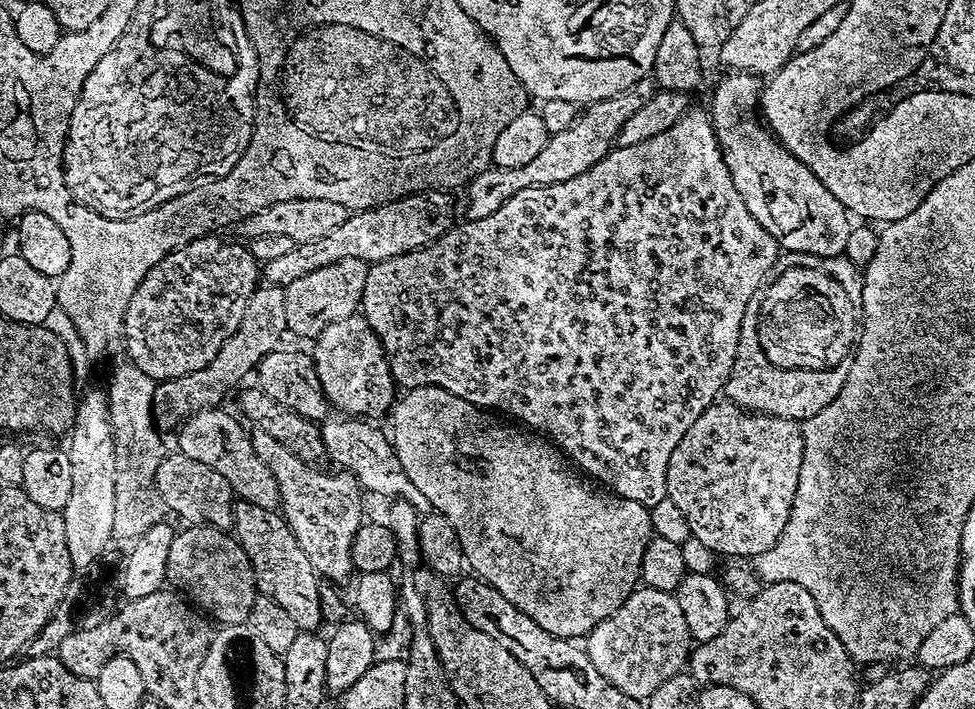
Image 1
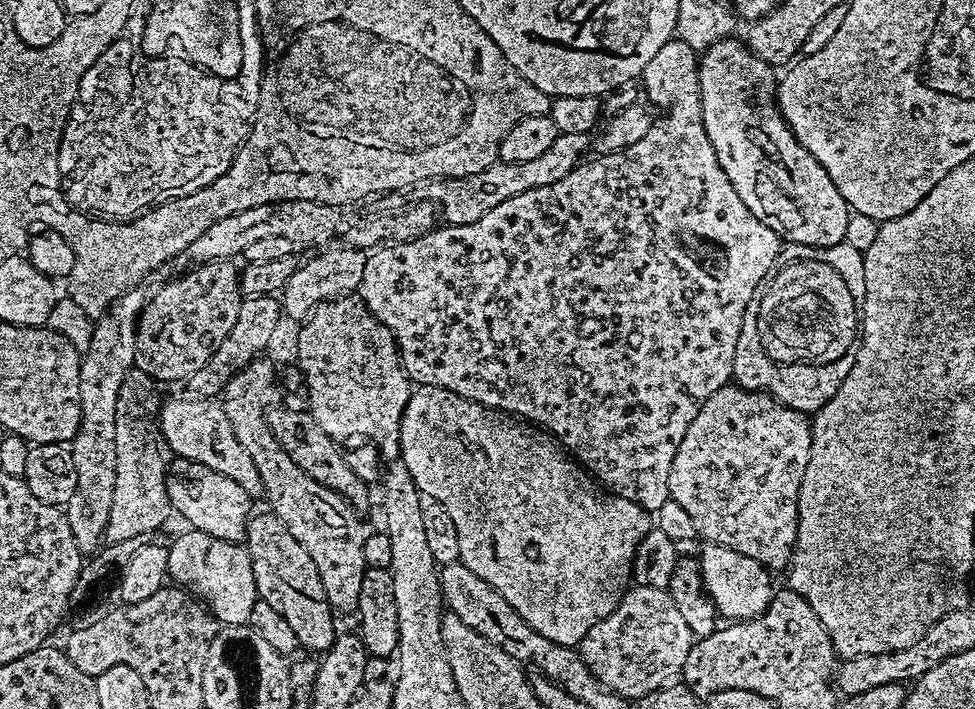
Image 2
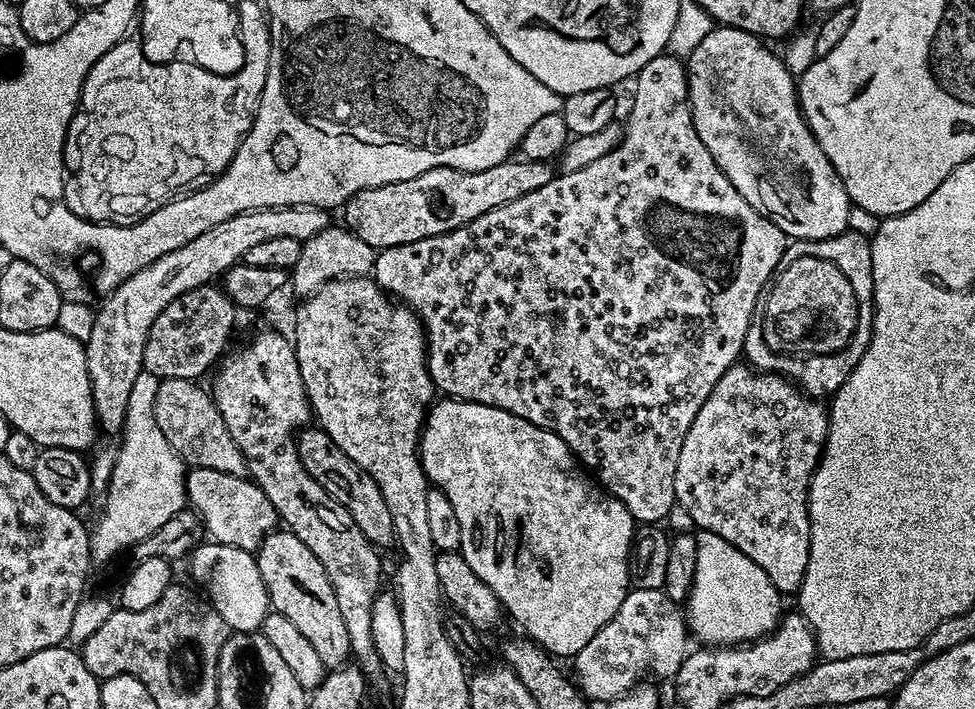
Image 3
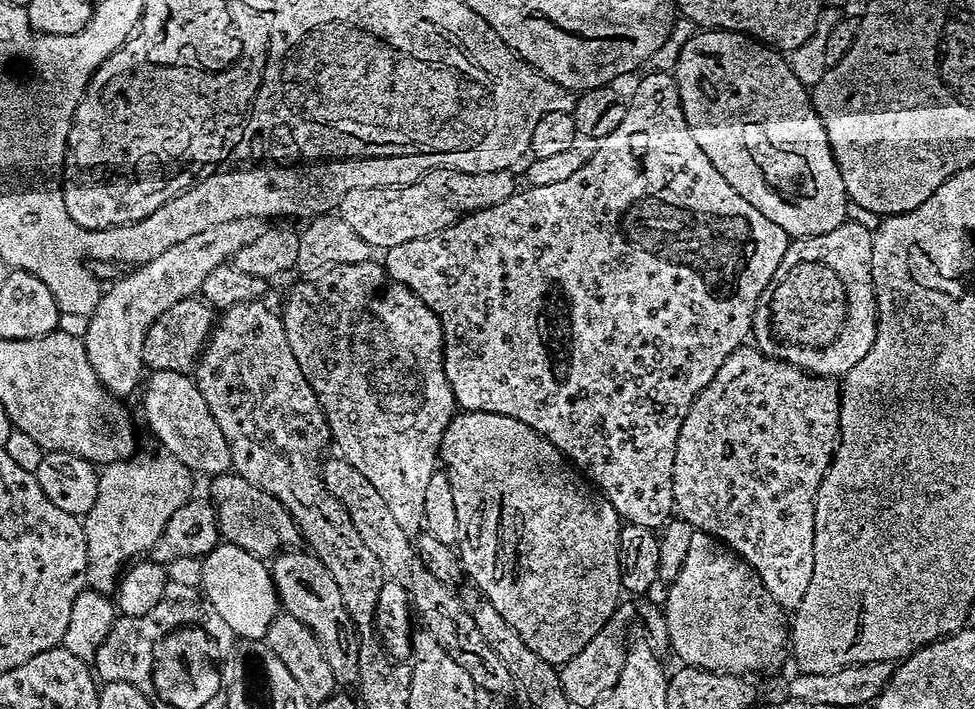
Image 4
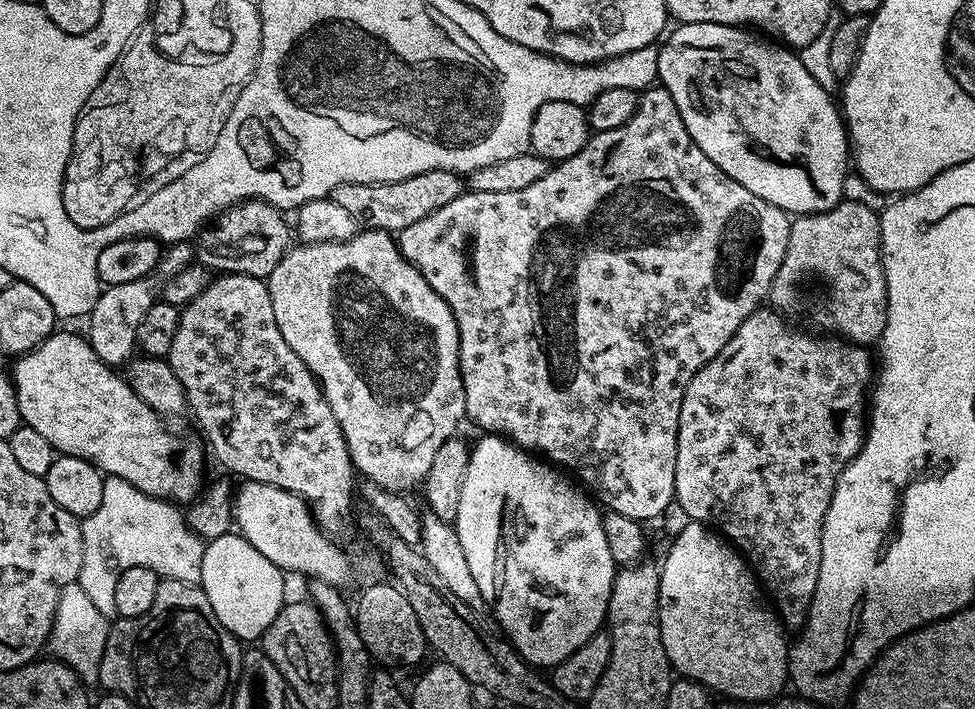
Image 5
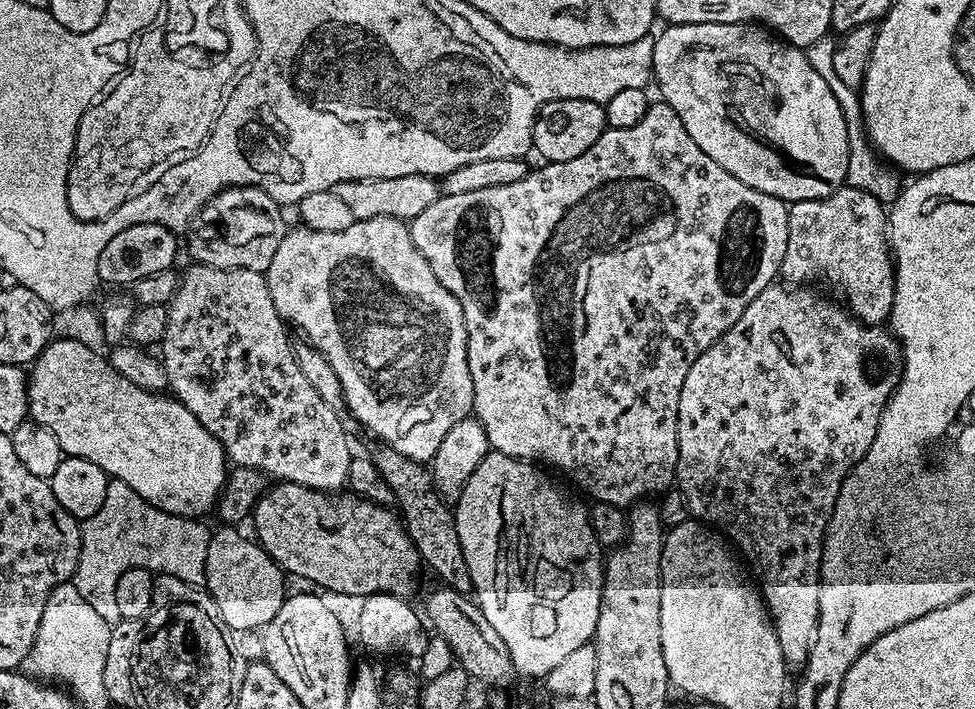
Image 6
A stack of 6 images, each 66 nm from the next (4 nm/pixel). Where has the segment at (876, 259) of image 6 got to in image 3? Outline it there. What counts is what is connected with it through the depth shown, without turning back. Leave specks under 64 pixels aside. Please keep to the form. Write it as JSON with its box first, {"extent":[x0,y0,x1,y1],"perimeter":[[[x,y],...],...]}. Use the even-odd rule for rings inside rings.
{"extent":[770,230,874,398],"perimeter":[[[849,230],[829,240],[792,240],[791,242],[794,243],[796,248],[816,248],[816,252],[820,252],[820,260],[824,256],[830,256],[831,259],[828,264],[831,265],[841,277],[844,275],[845,282],[843,281],[843,283],[854,287],[862,301],[863,317],[859,323],[859,332],[856,332],[856,339],[854,339],[854,342],[847,344],[845,349],[841,350],[839,354],[827,355],[819,359],[808,359],[806,362],[798,362],[797,360],[791,360],[790,358],[781,356],[773,359],[773,364],[770,364],[771,371],[791,378],[803,391],[807,392],[809,396],[813,398],[824,398],[820,396],[825,396],[825,398],[828,398],[844,385],[846,378],[854,370],[854,366],[858,366],[858,362],[862,358],[862,354],[868,349],[868,343],[872,337],[872,314],[874,311],[872,307],[872,245],[867,235],[865,237],[859,236],[855,230]]]}

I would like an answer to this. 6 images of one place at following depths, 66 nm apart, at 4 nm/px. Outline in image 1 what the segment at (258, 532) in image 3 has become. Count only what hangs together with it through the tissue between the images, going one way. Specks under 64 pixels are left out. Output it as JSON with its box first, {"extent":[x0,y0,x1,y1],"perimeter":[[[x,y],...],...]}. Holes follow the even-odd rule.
{"extent":[156,450,234,530],"perimeter":[[[176,450],[165,455],[156,471],[156,492],[160,495],[160,503],[176,516],[188,520],[192,526],[211,526],[228,530],[234,524],[234,493],[230,482],[218,474],[218,470],[210,470],[210,466],[202,466],[202,462],[194,462],[194,458],[186,458]]]}

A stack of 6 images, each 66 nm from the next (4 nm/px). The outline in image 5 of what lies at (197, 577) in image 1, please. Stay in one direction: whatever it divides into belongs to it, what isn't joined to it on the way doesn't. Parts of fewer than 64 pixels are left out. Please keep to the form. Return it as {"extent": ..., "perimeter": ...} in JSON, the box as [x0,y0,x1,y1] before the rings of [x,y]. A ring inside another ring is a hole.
{"extent":[199,531,286,641],"perimeter":[[[235,531],[205,543],[199,587],[204,589],[218,622],[237,641],[259,641],[274,618],[278,618],[286,603],[284,580],[285,573]]]}

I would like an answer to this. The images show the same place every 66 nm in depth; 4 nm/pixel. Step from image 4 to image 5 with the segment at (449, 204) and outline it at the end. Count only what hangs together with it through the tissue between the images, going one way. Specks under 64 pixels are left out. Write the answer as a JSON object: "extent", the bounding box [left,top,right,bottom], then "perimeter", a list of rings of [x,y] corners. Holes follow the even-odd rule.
{"extent":[330,170,462,234],"perimeter":[[[434,170],[417,172],[414,178],[390,183],[349,180],[347,184],[339,184],[330,199],[338,202],[338,206],[342,206],[350,214],[350,218],[354,218],[365,229],[398,234],[403,228],[414,226],[414,222],[422,222],[422,218],[446,206],[448,202],[454,202],[454,198],[458,198],[461,193],[462,180],[457,173]]]}

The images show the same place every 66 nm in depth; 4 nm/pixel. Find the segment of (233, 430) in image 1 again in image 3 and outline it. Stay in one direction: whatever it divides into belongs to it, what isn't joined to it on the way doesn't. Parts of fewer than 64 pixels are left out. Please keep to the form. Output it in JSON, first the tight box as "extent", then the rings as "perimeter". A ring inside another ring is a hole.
{"extent":[154,378,246,476],"perimeter":[[[182,378],[161,380],[158,396],[154,398],[154,418],[158,418],[158,427],[162,429],[162,434],[166,434],[166,442],[170,442],[170,446],[179,454],[185,465],[243,476],[246,472],[244,455],[238,450],[234,438],[230,438],[230,430],[226,430],[226,422],[222,422],[222,414],[218,414],[211,395],[205,389],[203,392],[200,386],[199,383]]]}

